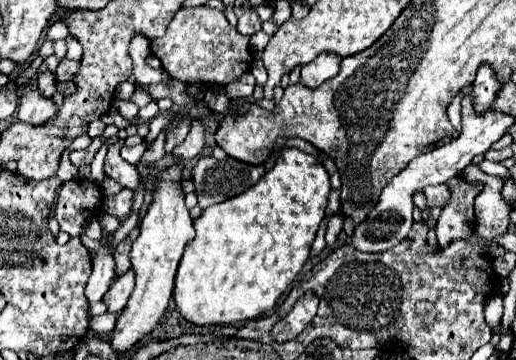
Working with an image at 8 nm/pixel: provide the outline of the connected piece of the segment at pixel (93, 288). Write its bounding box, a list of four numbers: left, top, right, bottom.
[86,233,114,303]

